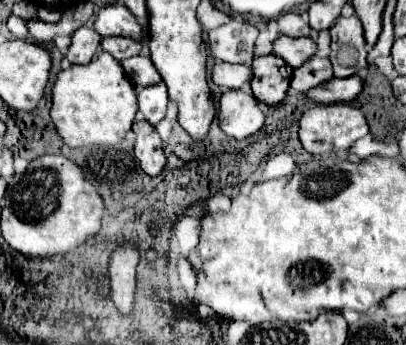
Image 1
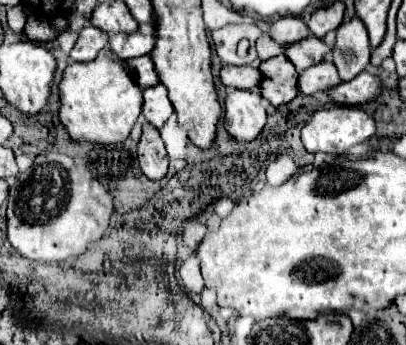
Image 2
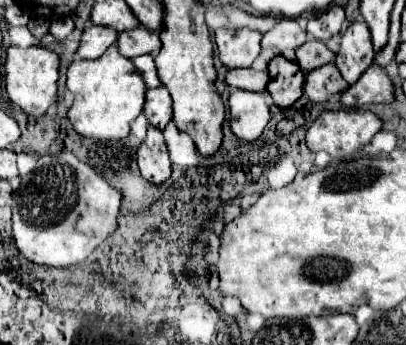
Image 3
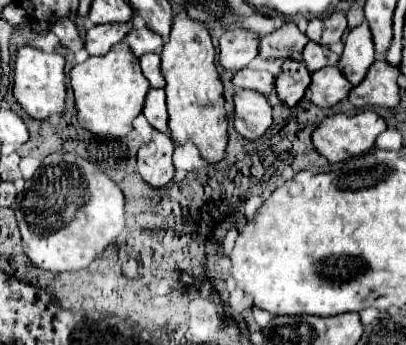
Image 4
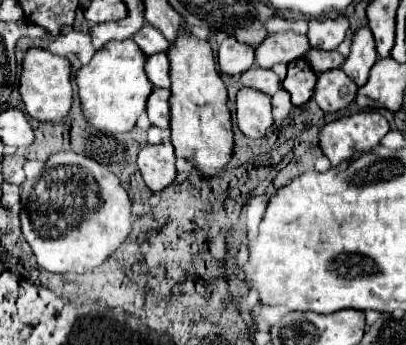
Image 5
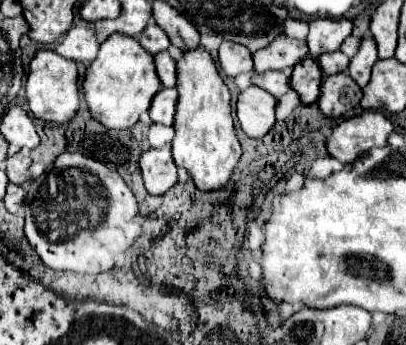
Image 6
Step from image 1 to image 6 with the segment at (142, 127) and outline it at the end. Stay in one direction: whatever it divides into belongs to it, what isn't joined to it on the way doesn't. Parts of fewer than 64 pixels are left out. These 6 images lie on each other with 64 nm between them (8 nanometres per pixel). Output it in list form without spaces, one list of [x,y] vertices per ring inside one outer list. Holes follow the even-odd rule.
[[[164,146],[160,150],[150,148],[140,158],[140,170],[144,178],[144,186],[152,196],[166,194],[176,184],[176,164],[172,160],[170,146]]]

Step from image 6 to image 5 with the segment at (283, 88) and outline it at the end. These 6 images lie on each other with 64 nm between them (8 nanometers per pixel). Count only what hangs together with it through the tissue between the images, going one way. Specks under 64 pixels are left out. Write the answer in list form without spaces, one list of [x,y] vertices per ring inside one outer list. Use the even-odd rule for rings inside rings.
[[[262,68],[248,70],[242,74],[242,82],[244,82],[244,86],[256,88],[268,96],[274,96],[278,90],[282,90],[282,80],[272,70],[262,70]]]

